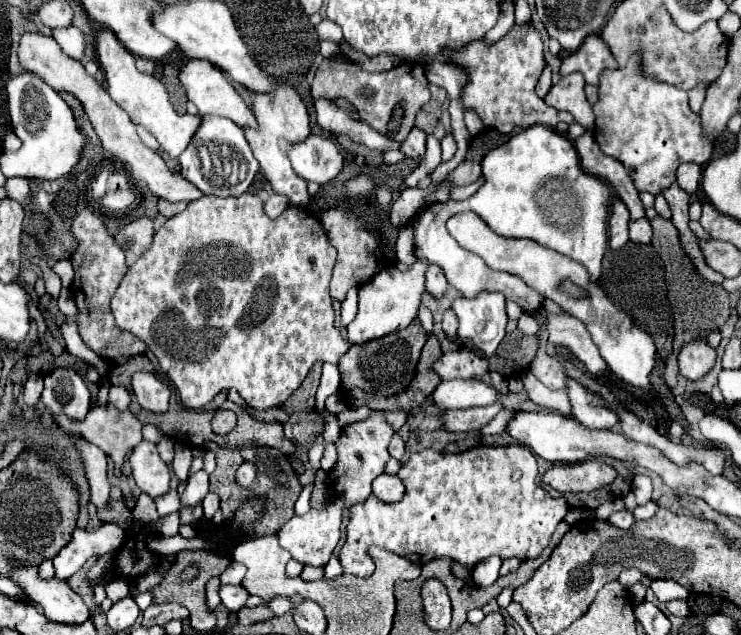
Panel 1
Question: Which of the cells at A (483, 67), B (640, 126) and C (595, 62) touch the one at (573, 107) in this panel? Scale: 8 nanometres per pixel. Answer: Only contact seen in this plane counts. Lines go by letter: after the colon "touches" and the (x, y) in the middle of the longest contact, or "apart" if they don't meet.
A: touches (558, 109)
B: touches (594, 117)
C: touches (577, 72)

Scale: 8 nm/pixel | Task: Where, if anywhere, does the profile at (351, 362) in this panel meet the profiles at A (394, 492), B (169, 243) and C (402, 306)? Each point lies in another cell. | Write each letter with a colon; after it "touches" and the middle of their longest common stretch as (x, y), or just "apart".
A: apart
B: touches (343, 353)
C: touches (384, 334)

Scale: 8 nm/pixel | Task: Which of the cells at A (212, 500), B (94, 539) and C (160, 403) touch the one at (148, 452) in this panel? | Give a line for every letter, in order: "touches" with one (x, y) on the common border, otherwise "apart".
A: apart
B: apart
C: apart

